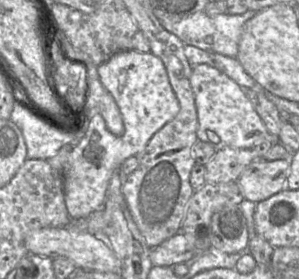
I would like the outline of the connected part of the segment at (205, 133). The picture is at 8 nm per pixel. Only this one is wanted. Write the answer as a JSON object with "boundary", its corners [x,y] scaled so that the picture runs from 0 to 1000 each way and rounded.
{"boundary":[[[662,229],[642,244],[635,301],[649,333],[659,394],[662,452],[656,477],[666,505],[699,513],[729,541],[753,527],[839,534],[856,516],[903,495],[883,437],[856,401],[823,330],[753,262],[696,229]]]}

